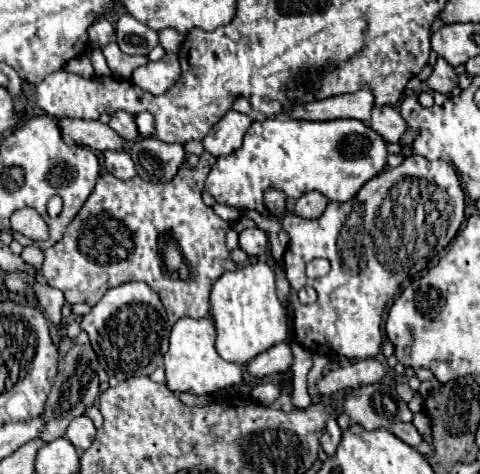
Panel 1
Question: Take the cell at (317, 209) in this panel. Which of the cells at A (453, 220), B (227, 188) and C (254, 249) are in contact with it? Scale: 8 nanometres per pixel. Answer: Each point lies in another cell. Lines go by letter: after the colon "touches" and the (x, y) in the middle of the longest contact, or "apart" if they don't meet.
A: touches (311, 218)
B: touches (310, 192)
C: apart

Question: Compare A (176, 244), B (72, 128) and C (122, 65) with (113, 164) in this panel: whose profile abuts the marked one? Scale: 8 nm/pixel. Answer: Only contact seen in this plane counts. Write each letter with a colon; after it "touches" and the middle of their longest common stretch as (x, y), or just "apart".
A: touches (121, 178)
B: touches (114, 149)
C: apart

